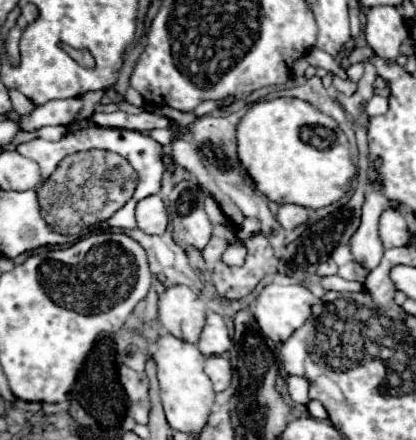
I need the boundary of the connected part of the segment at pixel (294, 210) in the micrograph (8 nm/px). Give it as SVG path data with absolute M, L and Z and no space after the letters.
M281 205L275 217L283 229L293 231L295 227L299 227L309 219L309 213L305 207L299 207L299 205Z

